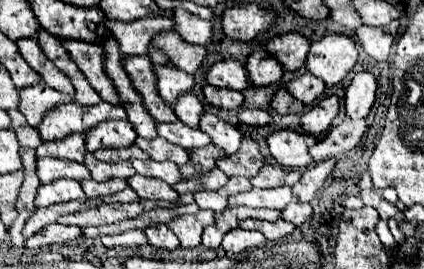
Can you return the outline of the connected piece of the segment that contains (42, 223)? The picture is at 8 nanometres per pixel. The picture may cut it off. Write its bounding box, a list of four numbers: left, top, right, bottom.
[23,202,77,238]

